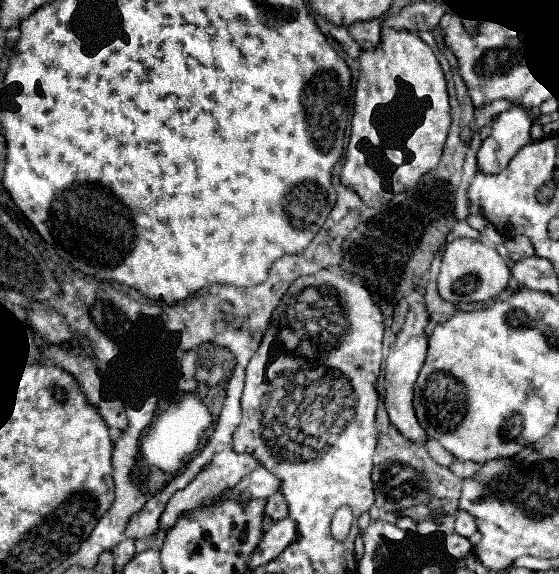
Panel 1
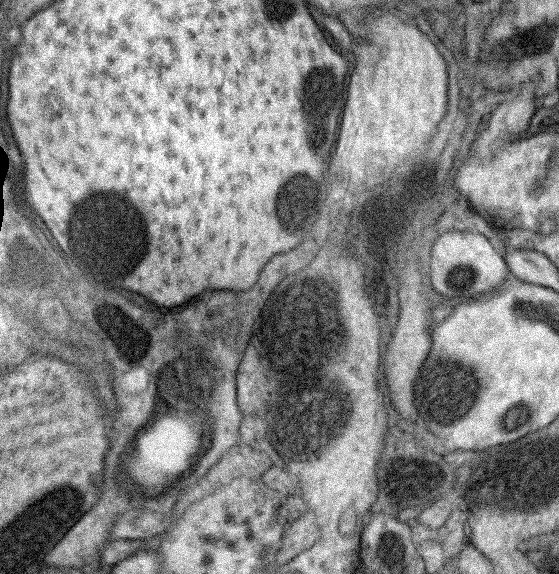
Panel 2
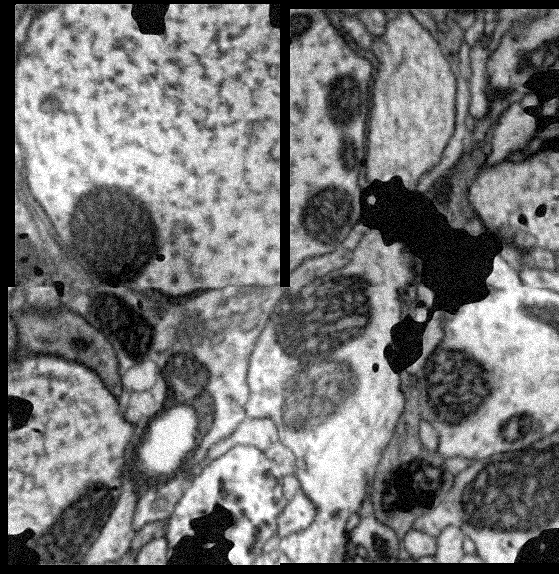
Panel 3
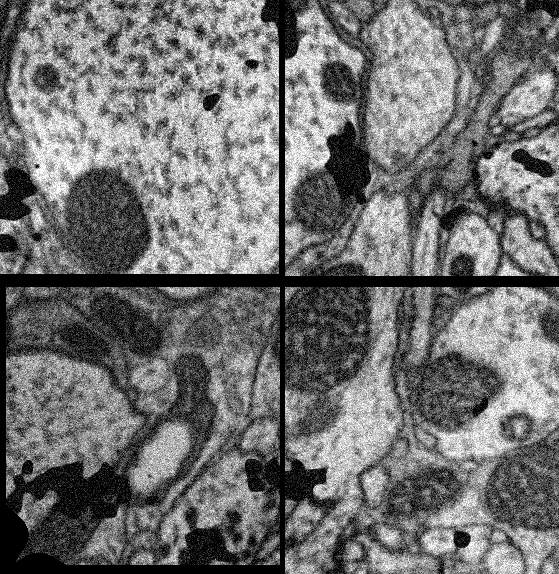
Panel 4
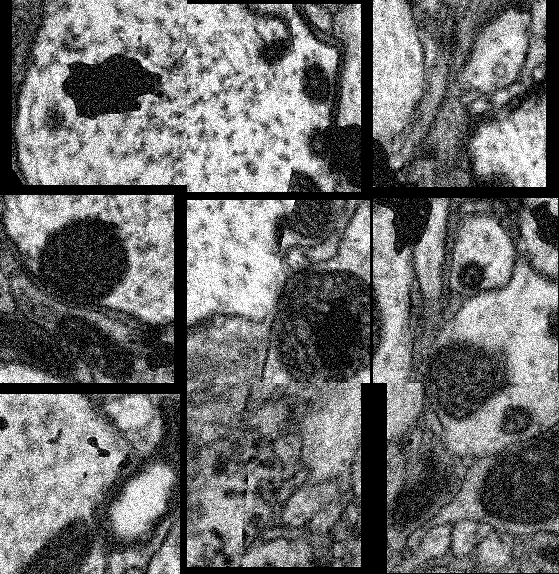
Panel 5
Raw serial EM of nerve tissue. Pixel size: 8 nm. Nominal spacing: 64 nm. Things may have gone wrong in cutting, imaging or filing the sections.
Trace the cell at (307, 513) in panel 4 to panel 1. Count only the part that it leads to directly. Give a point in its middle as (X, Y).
(281, 533)

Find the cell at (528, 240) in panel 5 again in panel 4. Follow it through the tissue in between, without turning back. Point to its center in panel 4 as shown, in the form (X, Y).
(534, 256)

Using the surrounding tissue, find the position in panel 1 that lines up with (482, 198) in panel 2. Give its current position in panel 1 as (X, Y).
(493, 205)

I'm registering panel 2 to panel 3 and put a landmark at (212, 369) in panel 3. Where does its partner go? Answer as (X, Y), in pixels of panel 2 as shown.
(202, 385)

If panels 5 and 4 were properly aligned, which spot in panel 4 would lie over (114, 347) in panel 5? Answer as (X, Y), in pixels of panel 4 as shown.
(143, 323)

